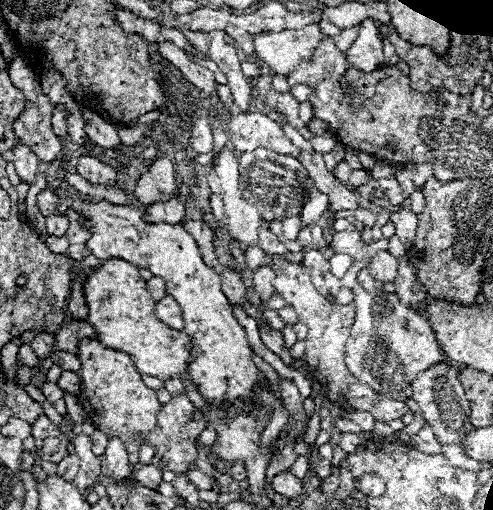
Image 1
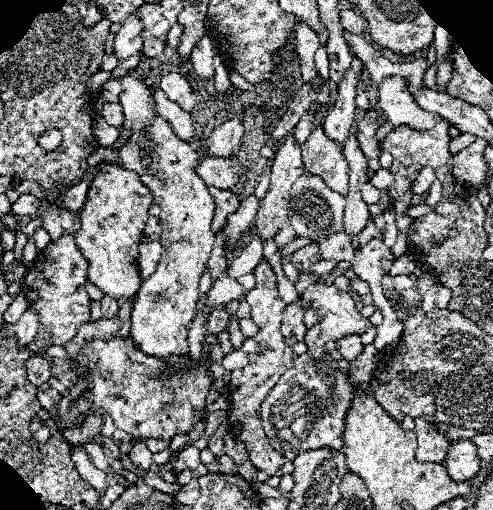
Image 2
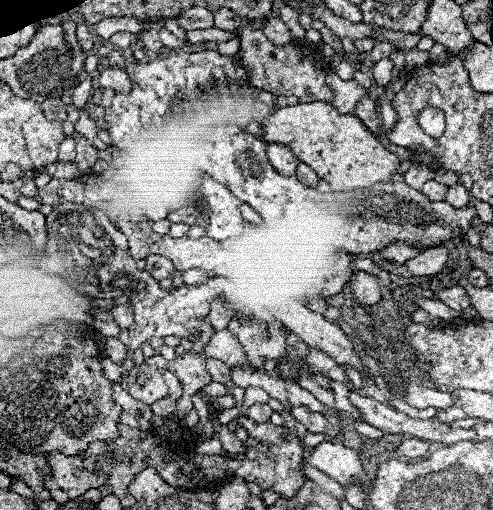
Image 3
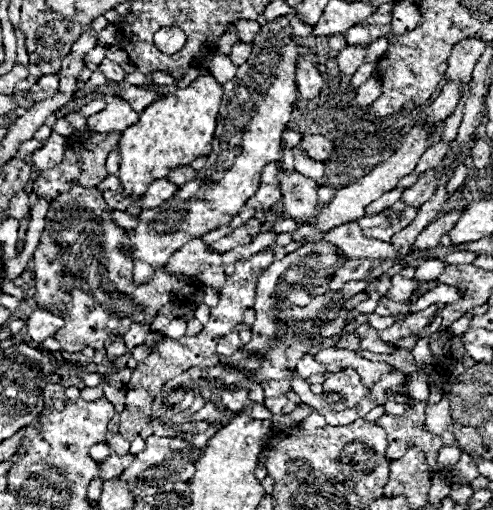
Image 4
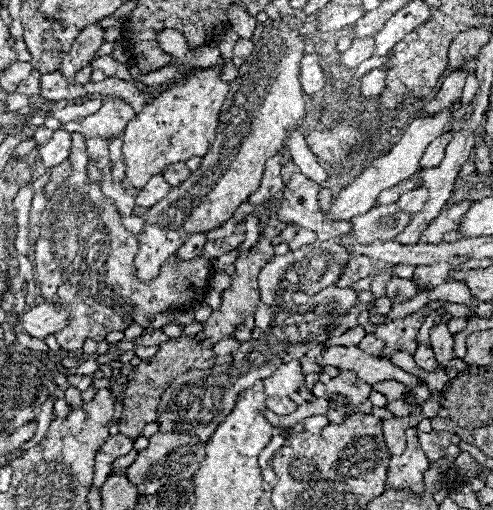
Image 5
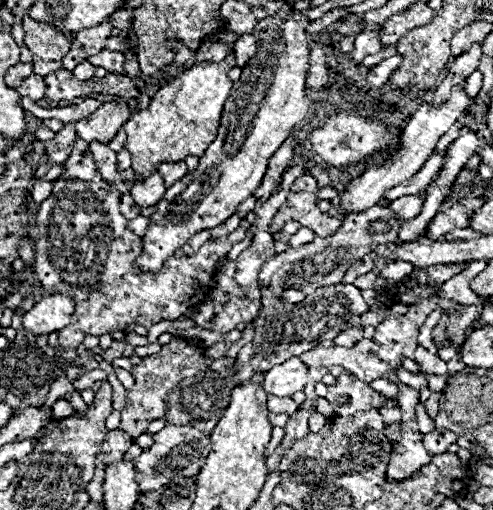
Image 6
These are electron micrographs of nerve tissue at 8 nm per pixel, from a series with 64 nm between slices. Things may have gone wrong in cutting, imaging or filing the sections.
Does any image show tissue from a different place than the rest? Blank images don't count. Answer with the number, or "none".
none

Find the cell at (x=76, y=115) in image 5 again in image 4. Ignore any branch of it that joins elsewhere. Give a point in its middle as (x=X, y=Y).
(x=97, y=106)

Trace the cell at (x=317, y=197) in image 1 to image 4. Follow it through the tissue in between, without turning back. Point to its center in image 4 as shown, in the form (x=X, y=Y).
(x=355, y=287)

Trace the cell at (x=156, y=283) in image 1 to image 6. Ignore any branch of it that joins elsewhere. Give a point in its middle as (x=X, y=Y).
(x=173, y=172)

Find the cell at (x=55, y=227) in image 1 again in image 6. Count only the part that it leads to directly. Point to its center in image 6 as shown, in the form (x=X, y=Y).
(x=245, y=50)

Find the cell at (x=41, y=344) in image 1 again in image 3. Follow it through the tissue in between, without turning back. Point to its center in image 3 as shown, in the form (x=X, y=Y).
(x=382, y=74)

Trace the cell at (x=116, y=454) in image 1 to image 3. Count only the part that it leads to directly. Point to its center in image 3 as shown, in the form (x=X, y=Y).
(x=275, y=31)

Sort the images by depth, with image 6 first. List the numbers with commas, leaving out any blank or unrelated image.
6, 5, 4, 3, 2, 1

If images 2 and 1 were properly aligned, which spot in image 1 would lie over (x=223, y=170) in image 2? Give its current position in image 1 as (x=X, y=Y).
(x=176, y=202)

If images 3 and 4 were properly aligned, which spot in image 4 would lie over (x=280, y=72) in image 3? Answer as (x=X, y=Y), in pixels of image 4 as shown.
(x=81, y=170)

